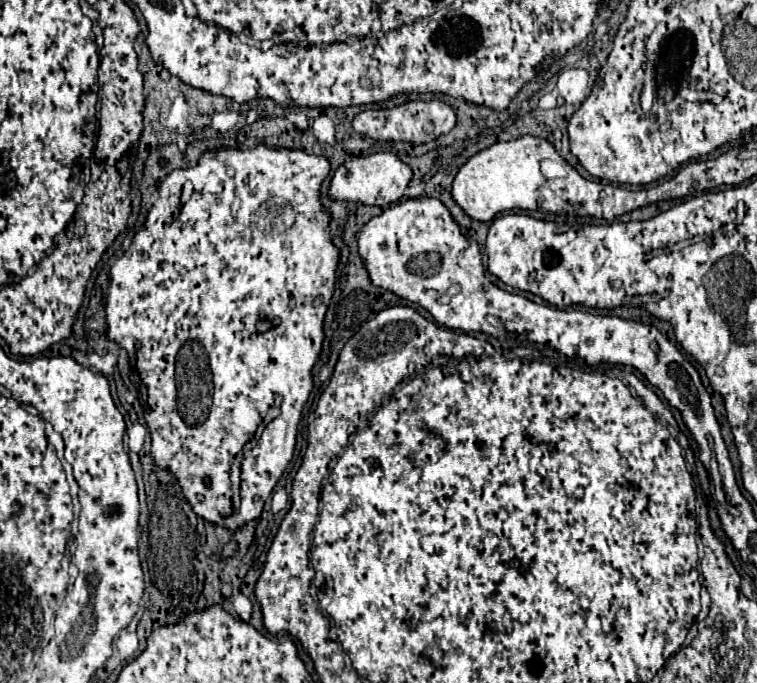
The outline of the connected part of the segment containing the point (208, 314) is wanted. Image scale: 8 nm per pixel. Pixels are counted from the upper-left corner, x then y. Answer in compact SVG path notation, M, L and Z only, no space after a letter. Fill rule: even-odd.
M260 143L252 149L222 147L216 151L206 151L200 157L196 167L176 169L170 175L156 181L156 191L154 191L152 205L150 205L150 211L146 215L142 231L138 231L134 235L130 249L110 269L110 287L108 287L108 295L106 295L106 303L104 303L106 337L116 343L120 339L120 347L126 349L128 355L132 355L132 351L136 351L134 369L136 369L136 375L142 379L142 383L146 385L148 390L147 406L149 411L144 414L144 420L148 429L150 429L150 435L152 435L152 459L158 467L168 469L176 477L184 497L188 499L188 503L192 505L192 511L198 517L204 517L204 521L208 521L208 523L226 527L230 533L236 533L240 527L244 527L246 523L256 521L260 517L266 499L270 497L276 481L282 477L286 465L292 459L300 413L302 413L302 407L308 401L310 391L314 387L312 369L318 363L320 353L322 353L324 317L326 317L326 311L328 311L328 301L332 299L332 293L334 293L334 287L336 287L336 269L338 269L338 261L340 261L340 249L328 237L328 225L330 225L328 219L332 221L332 215L324 211L322 201L320 201L320 189L322 189L322 183L328 177L328 173L330 173L330 161L326 157L310 155L302 149L268 147L268 145ZM186 181L192 181L194 192L190 201L184 203L182 209L180 209L180 201L168 201L168 199L178 199L178 195L182 193L182 185ZM260 317L266 317L270 321L270 329L266 329L266 331L258 329ZM194 339L198 339L198 343L202 347L200 351L196 351L192 347ZM270 407L280 407L282 413L280 413L278 419L274 419L266 427L258 445L248 451L246 471L240 471L240 505L234 507L232 481L230 481L232 461L242 453L244 445L254 437L256 427L264 421Z

